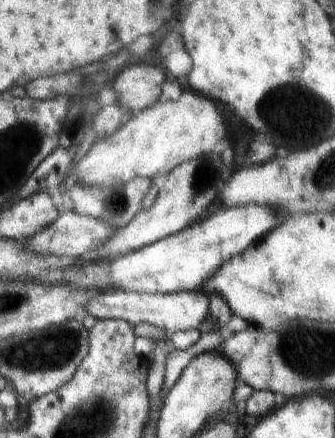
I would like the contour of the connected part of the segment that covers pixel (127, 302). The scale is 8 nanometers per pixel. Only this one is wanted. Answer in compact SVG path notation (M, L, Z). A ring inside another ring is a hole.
M115 290L110 294L100 293L97 298L90 300L84 316L91 314L97 320L124 320L132 327L145 324L149 325L149 328L157 327L167 335L173 335L175 332L199 330L201 325L211 318L209 304L208 295L199 290L174 292L173 294L149 294Z

